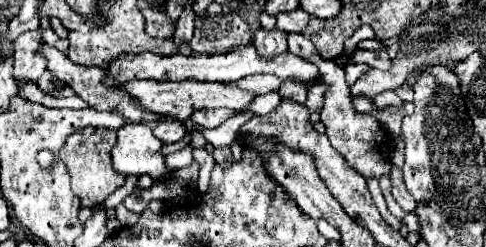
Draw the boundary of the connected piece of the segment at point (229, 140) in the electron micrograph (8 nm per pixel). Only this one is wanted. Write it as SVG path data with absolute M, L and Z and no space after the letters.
M246 111L228 119L219 125L219 127L213 129L203 128L200 125L193 123L191 119L188 119L183 123L187 130L201 133L209 143L211 143L214 147L219 148L230 146L234 142L240 127L254 116L255 114L253 112Z

